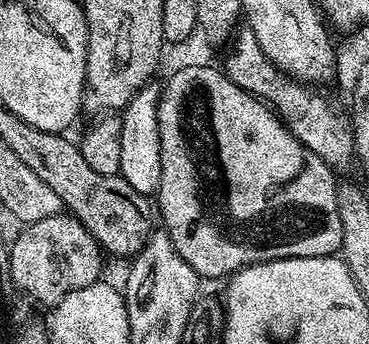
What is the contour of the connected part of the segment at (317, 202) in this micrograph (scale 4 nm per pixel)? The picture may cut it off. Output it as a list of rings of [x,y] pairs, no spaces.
[[[184,65],[168,82],[163,82],[160,90],[160,102],[158,103],[158,131],[160,132],[160,142],[162,143],[162,183],[160,184],[160,192],[158,200],[160,200],[160,213],[158,209],[158,217],[164,220],[162,225],[163,232],[170,235],[170,239],[174,243],[174,249],[178,251],[178,255],[182,255],[182,259],[186,259],[186,263],[190,263],[190,267],[196,276],[201,279],[207,277],[224,277],[238,272],[239,269],[244,269],[247,265],[261,265],[267,261],[277,261],[278,259],[290,259],[291,257],[331,257],[339,254],[340,244],[342,243],[342,219],[338,219],[338,188],[337,174],[334,172],[331,165],[328,165],[318,155],[314,155],[314,151],[310,151],[292,134],[288,126],[284,124],[276,115],[276,110],[271,105],[265,103],[261,98],[254,93],[247,93],[242,87],[238,87],[238,83],[234,83],[224,72],[223,68],[212,65]]]

